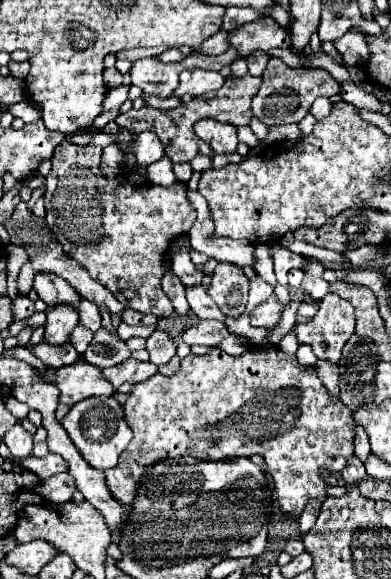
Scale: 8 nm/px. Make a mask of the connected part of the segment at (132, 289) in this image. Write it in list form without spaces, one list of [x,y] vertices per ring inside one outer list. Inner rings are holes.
[[[69,140],[55,148],[51,158],[53,166],[45,178],[45,222],[61,242],[63,252],[71,256],[71,260],[79,262],[91,274],[91,278],[107,286],[111,292],[117,292],[117,300],[125,308],[133,308],[143,314],[155,314],[157,318],[171,316],[173,304],[161,290],[161,264],[167,258],[173,238],[187,234],[195,222],[195,208],[187,198],[187,184],[177,182],[167,188],[155,184],[133,184],[129,180],[129,170],[107,178],[101,172],[101,154],[103,150],[99,146],[77,146]]]

